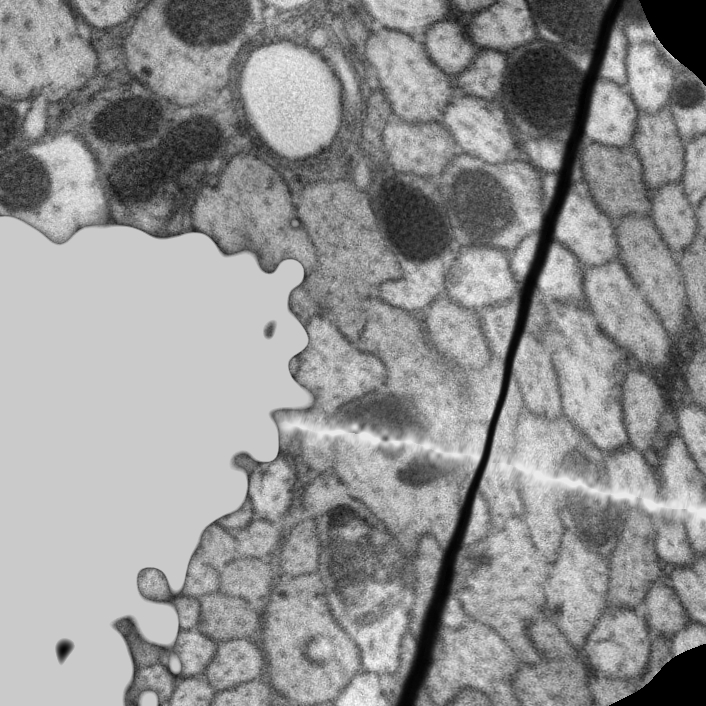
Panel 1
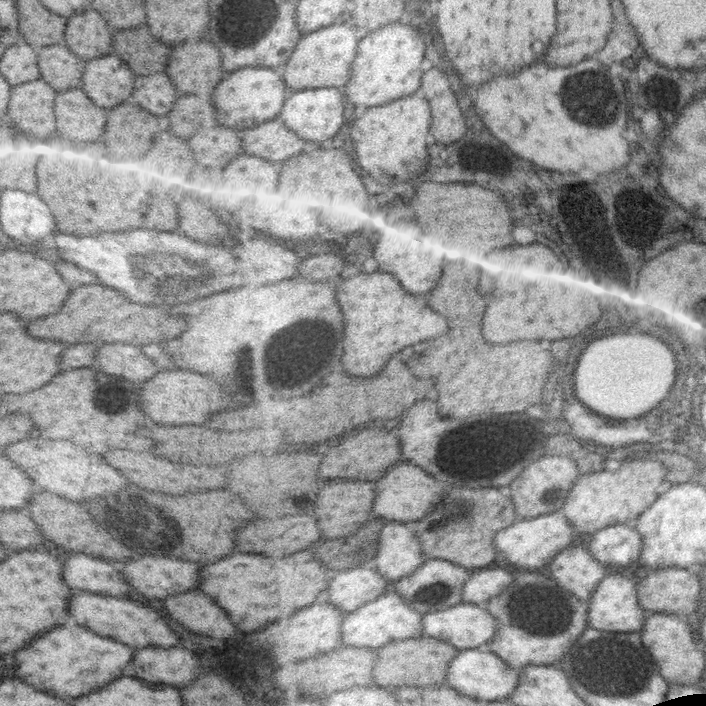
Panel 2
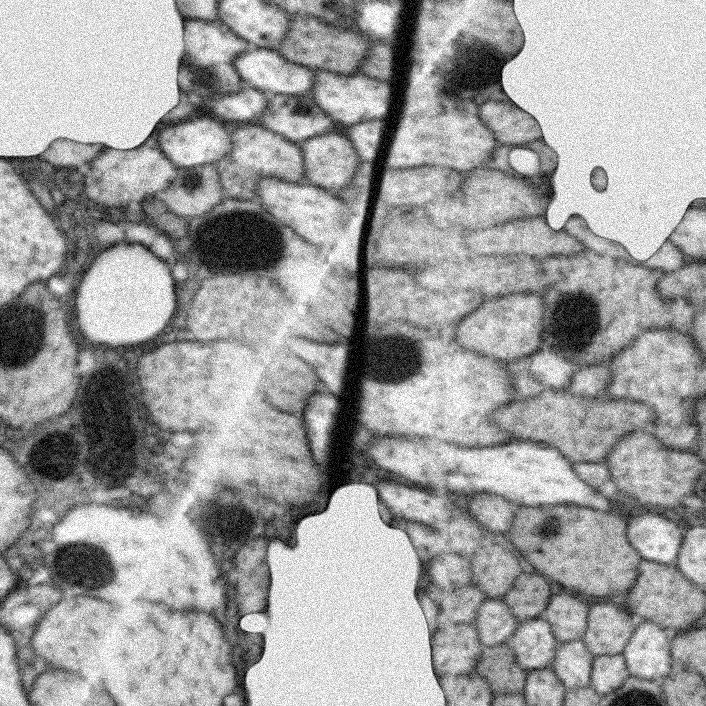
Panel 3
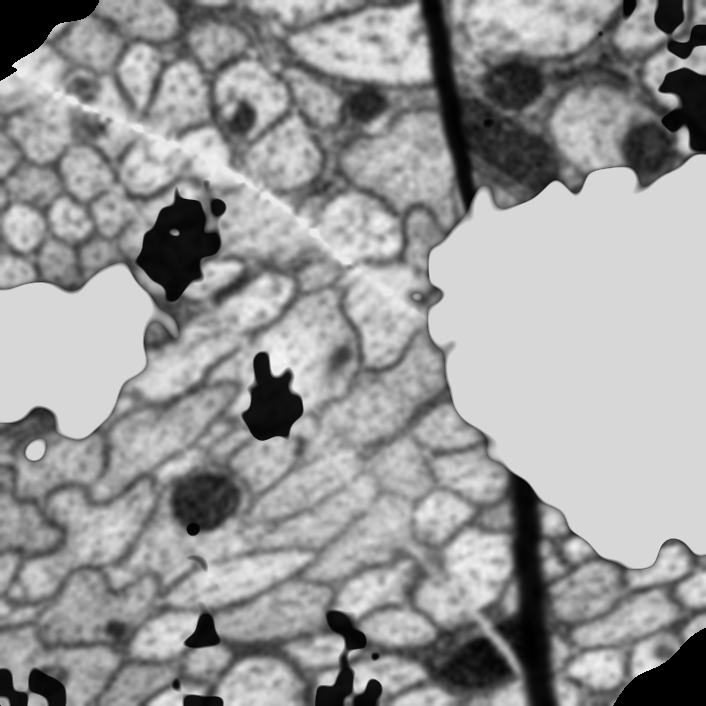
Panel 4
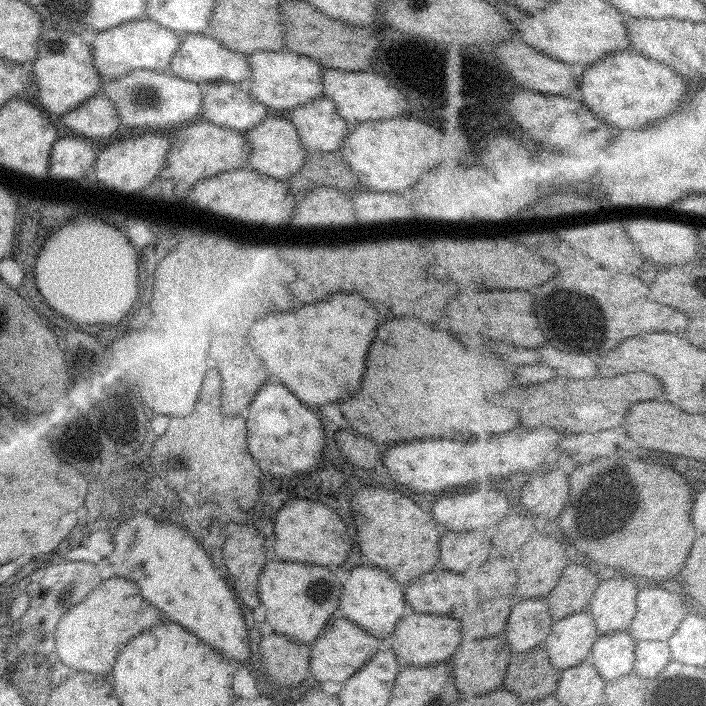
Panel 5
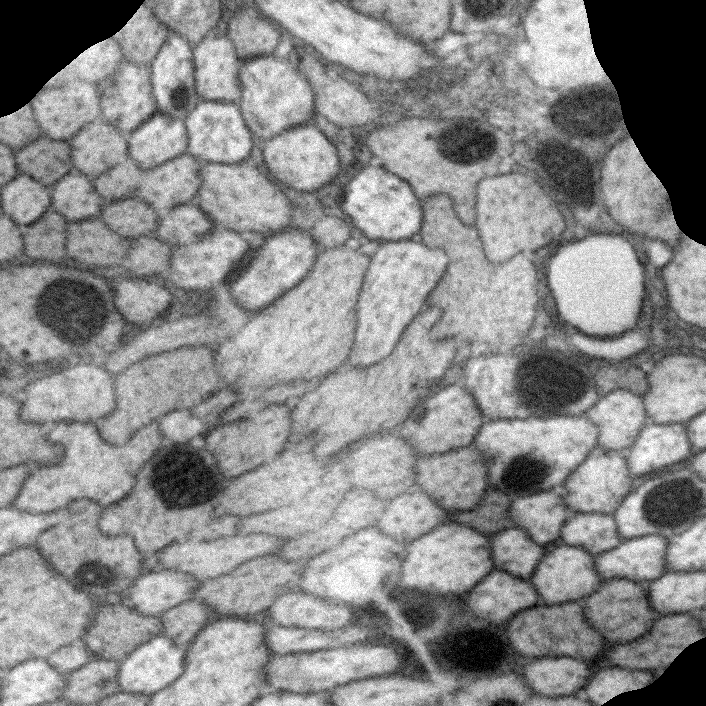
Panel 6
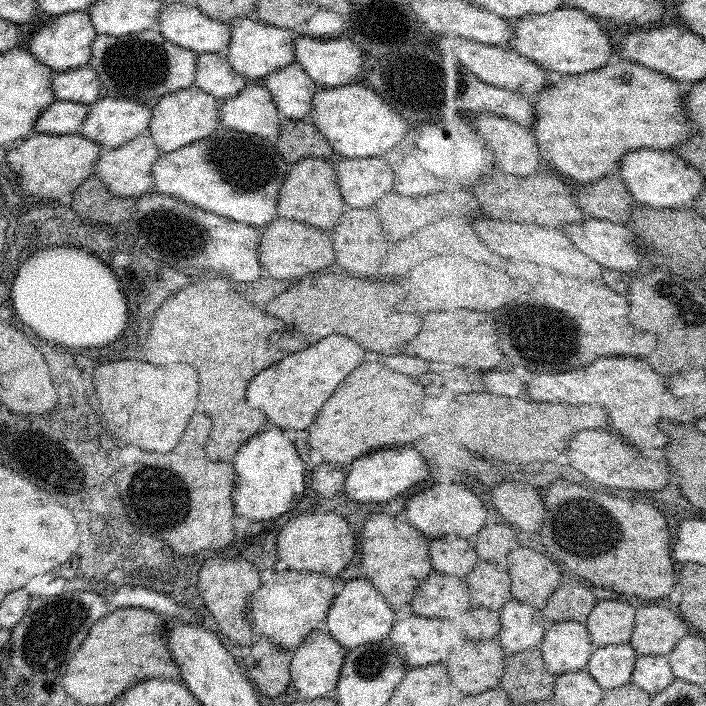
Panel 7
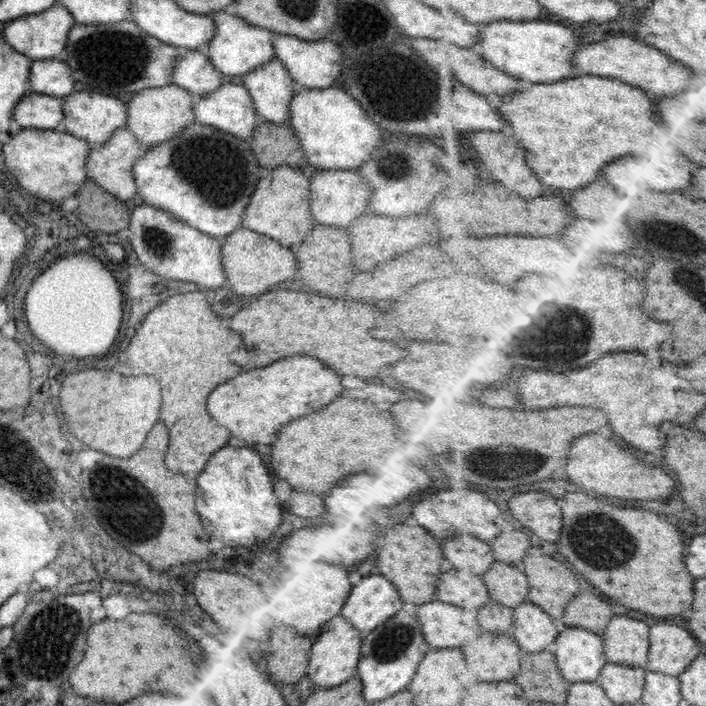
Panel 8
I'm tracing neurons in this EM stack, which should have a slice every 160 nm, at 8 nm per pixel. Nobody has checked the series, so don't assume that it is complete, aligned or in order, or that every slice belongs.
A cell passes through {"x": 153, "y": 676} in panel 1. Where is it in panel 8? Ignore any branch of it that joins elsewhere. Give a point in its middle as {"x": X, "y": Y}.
{"x": 589, "y": 704}

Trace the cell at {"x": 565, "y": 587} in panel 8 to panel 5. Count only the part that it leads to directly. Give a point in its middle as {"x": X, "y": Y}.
{"x": 543, "y": 564}

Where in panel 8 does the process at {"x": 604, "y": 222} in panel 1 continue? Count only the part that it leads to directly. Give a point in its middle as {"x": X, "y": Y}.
{"x": 237, "y": 47}

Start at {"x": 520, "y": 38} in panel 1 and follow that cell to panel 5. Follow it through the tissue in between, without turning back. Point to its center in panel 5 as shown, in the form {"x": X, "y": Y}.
{"x": 64, "y": 72}

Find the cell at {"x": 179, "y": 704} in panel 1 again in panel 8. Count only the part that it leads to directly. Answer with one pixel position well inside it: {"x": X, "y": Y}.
{"x": 624, "y": 685}

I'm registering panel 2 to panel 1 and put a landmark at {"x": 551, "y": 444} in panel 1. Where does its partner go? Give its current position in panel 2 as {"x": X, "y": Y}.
{"x": 191, "y": 522}

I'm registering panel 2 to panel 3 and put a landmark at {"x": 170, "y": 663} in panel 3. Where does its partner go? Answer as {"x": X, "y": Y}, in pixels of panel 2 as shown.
{"x": 493, "y": 3}

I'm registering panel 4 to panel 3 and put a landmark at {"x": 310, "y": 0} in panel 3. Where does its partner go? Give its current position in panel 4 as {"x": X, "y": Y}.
{"x": 597, "y": 627}

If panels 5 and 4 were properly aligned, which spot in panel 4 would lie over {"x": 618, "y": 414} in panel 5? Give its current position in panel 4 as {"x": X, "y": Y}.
{"x": 126, "y": 431}

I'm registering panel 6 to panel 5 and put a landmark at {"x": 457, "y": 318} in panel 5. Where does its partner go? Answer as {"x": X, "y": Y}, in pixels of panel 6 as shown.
{"x": 274, "y": 426}

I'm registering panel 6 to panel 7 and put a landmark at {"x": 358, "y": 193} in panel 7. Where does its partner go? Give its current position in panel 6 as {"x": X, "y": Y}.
{"x": 427, "y": 495}

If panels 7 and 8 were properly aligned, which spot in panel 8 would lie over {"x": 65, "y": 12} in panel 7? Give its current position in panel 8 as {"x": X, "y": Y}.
{"x": 52, "y": 5}

